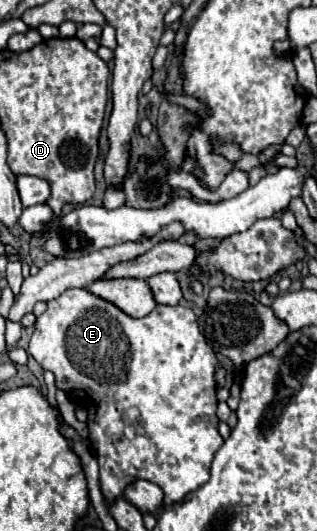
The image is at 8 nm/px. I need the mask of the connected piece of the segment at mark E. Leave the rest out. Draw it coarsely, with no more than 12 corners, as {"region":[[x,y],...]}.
{"region":[[48,301],[28,353],[88,411],[104,503],[208,481],[212,347],[184,303]]}

